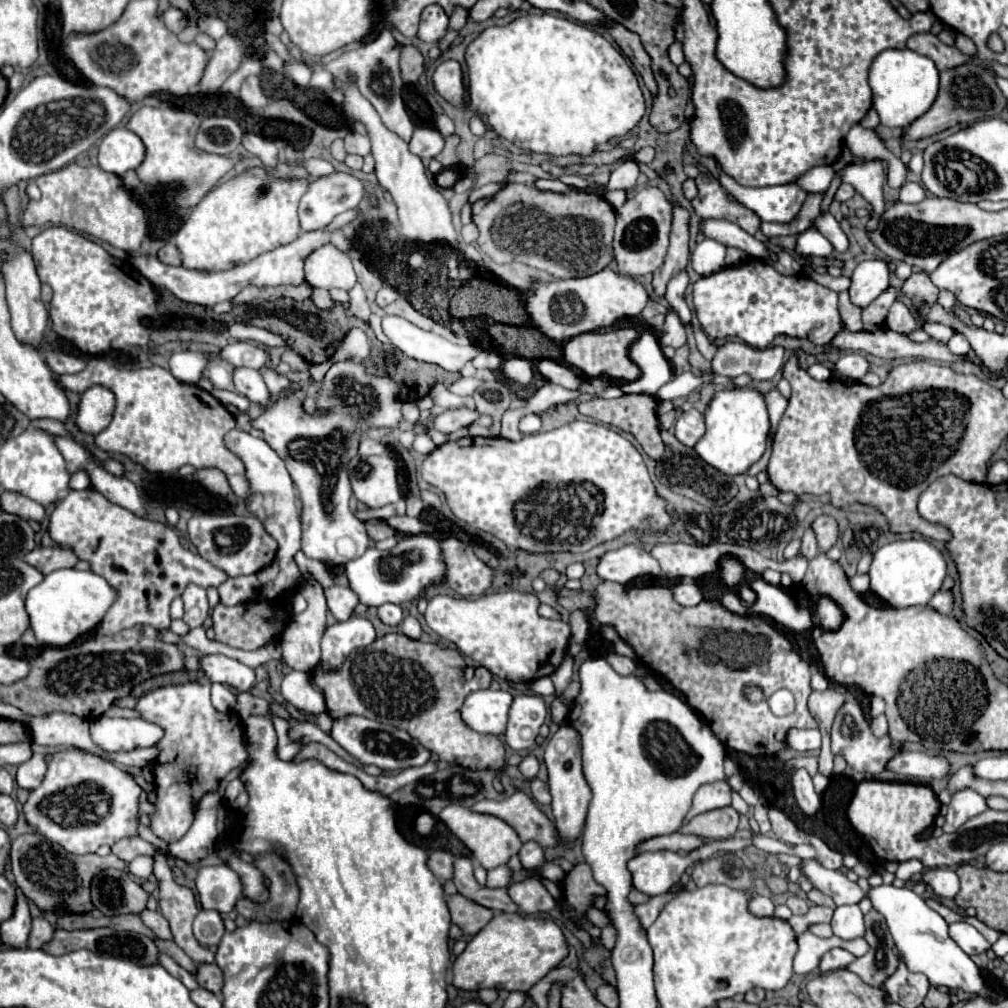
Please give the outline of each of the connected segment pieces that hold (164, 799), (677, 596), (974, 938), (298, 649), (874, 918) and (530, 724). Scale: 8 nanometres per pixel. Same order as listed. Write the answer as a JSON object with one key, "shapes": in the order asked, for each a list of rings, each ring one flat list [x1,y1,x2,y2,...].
{"shapes":[[[185,683,185,685,169,685,159,687,155,691,145,693,137,701,137,711,143,715,143,719,157,723,165,729,163,739,157,743,161,747,161,753,155,761,155,793,157,793,157,813,151,815,151,829,155,835,159,835,167,843,179,841,191,827,195,819,195,805,205,793,217,791,219,781,233,769,239,767,247,759,245,743,243,743,243,725,241,717,237,713,219,713,209,699,211,683]],[[677,583,673,587,673,599,679,605,693,607,693,605,697,605,697,603,703,601,703,595,701,595,701,591,699,591,699,587,695,583]],[[957,921,949,925,949,937,967,953,967,955,979,955,985,953,991,945,985,941,985,937,967,921]],[[305,579,299,585,299,593,307,599,309,607,301,613,301,615,293,615,291,623,285,627,283,635,281,635,281,655,285,665,289,665,295,671,311,671,317,661,321,659,321,635,327,627,327,605,325,605,325,595,323,595,323,587,315,581,315,579]],[[875,909,865,915,865,927,867,931,863,939,869,943,869,951,863,957,855,959,851,965,847,965,847,969,857,973,867,985,879,987,897,969,895,945,893,937,889,937,885,919]],[[521,693,513,699,509,709,509,723,505,741,513,751,527,751,535,745,539,727,545,723,547,707,541,695]]]}

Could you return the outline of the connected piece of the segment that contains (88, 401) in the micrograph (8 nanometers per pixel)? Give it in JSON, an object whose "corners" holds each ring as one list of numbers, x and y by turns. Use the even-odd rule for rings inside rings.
{"corners":[[91,387,81,395,81,401,77,405,77,417,75,423,81,431,99,435,103,429,107,429,111,417,115,411,115,397,105,387]]}

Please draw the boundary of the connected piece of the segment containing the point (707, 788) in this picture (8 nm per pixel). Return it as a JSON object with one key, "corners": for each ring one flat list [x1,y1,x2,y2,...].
{"corners":[[713,781,713,783,705,783,699,787,699,791,693,797,693,807,687,815,687,819,711,811,711,809,719,809,719,807,727,807,731,805,731,787,727,781]]}

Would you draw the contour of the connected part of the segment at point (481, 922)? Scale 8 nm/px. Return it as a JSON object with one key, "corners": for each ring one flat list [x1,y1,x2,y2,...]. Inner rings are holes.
{"corners":[[453,895,449,899,449,911,451,911,451,921,457,923,463,929,463,933,467,933,467,935,475,935,493,917,491,909,481,907,477,903,465,899,463,895]]}

